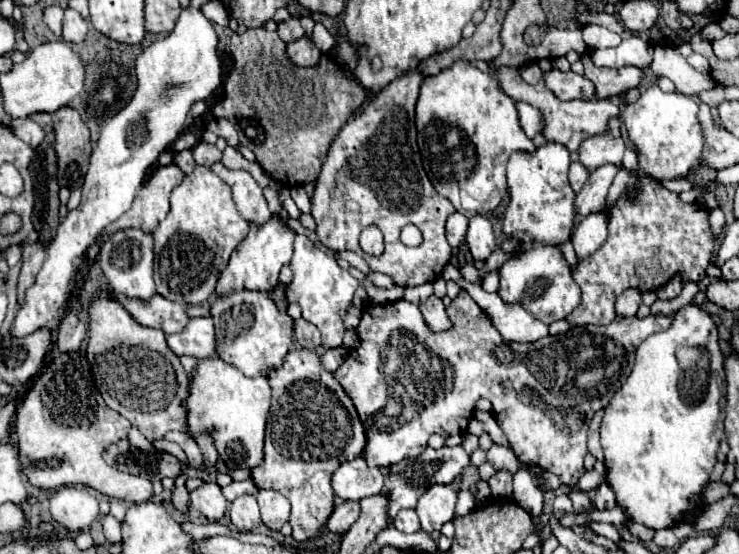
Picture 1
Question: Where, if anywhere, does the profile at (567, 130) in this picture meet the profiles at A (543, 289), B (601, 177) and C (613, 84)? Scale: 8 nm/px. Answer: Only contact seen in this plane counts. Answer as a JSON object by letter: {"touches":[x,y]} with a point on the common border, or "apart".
{"A":{"touches":[560,143]},"B":"apart","C":{"touches":[604,98]}}

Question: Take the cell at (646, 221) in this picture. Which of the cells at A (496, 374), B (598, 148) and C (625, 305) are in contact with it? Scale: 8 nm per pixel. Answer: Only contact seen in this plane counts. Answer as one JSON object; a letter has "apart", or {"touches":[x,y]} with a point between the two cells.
{"A":{"touches":[607,324]},"B":"apart","C":{"touches":[620,294]}}

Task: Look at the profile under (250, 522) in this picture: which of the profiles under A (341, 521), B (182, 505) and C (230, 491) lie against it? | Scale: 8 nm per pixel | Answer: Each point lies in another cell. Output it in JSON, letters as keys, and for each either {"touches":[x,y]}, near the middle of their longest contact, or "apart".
{"A":"apart","B":"apart","C":{"touches":[241,494]}}

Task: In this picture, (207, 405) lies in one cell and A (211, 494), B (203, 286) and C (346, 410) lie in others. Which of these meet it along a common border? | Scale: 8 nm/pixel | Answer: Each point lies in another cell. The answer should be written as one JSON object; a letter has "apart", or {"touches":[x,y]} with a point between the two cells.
{"A":"apart","B":"apart","C":{"touches":[265,421]}}

